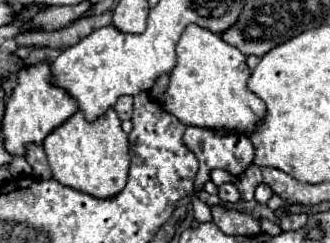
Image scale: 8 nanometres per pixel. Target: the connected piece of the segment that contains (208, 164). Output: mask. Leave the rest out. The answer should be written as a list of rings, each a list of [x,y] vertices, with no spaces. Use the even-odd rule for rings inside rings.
[[[190,126],[184,134],[184,144],[196,154],[200,162],[196,176],[198,190],[202,190],[210,180],[210,170],[220,168],[238,176],[252,164],[254,158],[252,142],[244,134],[218,136],[214,130]]]

